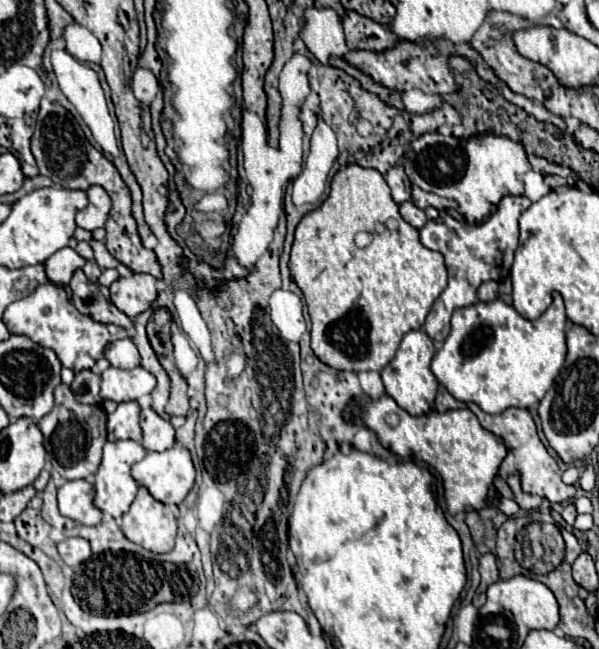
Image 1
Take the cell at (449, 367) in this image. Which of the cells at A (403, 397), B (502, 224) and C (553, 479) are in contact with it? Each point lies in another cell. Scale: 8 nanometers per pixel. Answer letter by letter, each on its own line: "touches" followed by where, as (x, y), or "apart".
A: touches (431, 369)
B: touches (450, 321)
C: touches (477, 404)

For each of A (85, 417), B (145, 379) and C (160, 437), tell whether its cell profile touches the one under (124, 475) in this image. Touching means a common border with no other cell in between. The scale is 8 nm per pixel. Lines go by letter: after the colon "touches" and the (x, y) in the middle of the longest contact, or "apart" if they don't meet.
A: touches (100, 459)
B: apart
C: touches (143, 446)

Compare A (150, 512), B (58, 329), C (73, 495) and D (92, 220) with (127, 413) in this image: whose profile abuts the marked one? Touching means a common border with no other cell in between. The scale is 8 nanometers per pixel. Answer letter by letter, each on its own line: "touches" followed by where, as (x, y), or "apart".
A: apart
B: apart
C: apart
D: apart

